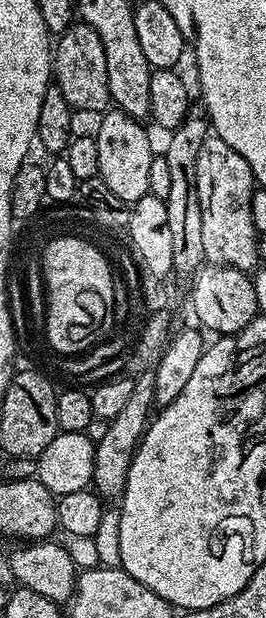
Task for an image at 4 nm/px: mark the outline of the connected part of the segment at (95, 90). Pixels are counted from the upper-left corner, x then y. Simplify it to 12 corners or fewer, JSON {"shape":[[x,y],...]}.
{"shape":[[76,20],[53,45],[53,81],[72,110],[112,104],[105,47]]}

